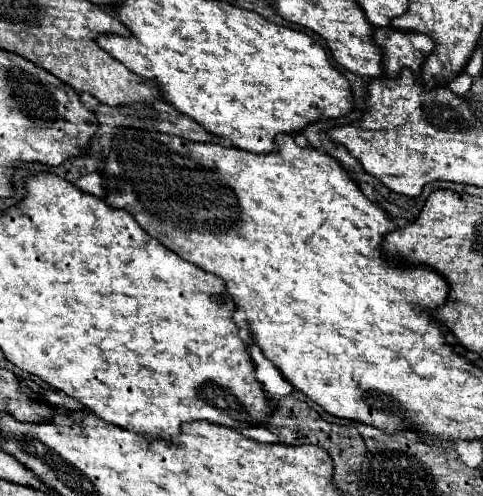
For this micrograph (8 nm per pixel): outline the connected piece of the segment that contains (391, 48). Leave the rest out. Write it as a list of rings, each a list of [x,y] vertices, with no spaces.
[[[395,28],[375,30],[373,40],[383,50],[383,70],[389,76],[397,74],[399,68],[411,68],[413,72],[421,70],[423,62],[435,48],[435,42],[429,40],[429,36]]]

